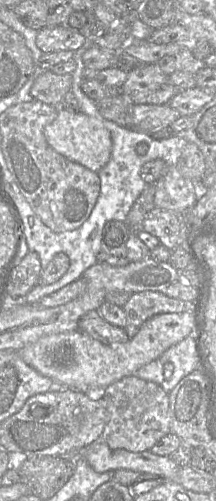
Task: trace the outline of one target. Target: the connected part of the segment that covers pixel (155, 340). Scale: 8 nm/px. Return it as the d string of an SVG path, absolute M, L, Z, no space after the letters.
M193 310L161 313L146 320L137 334L124 343L106 345L80 330L74 330L43 336L18 350L18 353L26 364L50 378L56 388L96 395L112 383L134 375L142 366L158 359L167 349L193 335L196 323Z

